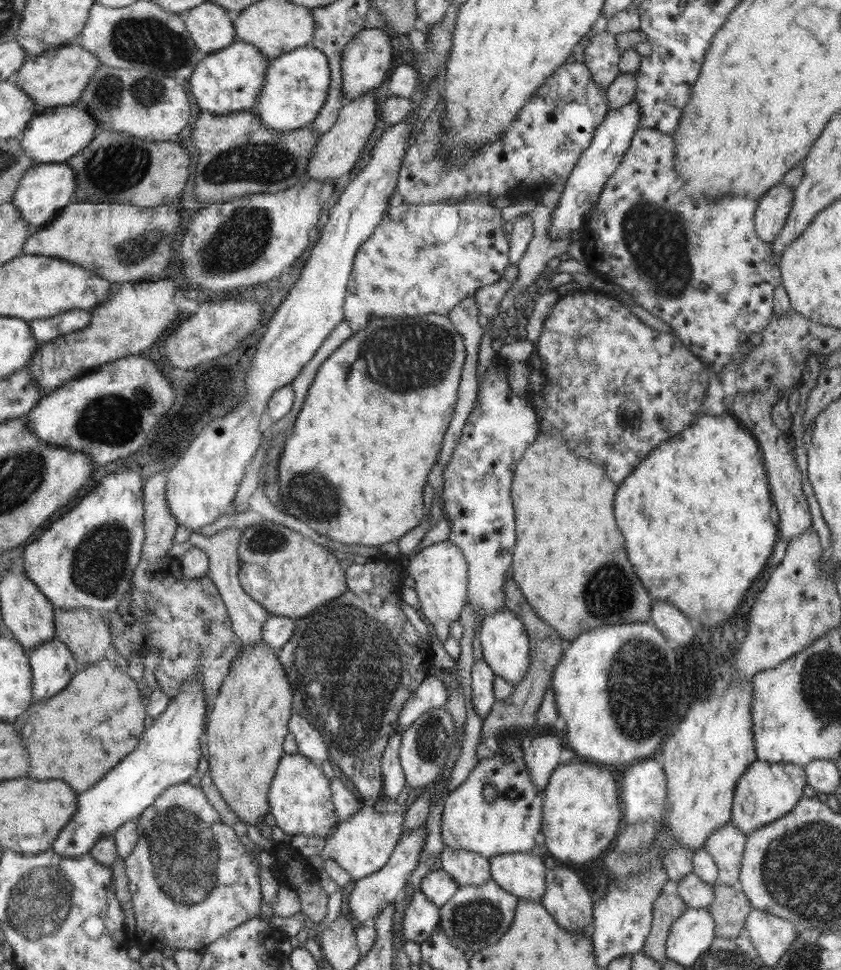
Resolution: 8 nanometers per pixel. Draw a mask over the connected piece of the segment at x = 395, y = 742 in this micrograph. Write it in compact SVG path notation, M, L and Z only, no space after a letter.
M396 731L390 737L381 762L381 772L384 776L383 794L390 799L397 799L400 792L407 786L404 769L400 762L400 742L402 733Z

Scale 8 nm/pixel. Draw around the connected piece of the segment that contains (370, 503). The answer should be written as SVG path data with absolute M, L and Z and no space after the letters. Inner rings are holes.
M428 314L418 317L376 318L360 332L352 334L340 347L318 368L318 372L305 397L302 409L295 420L292 438L284 443L282 455L278 465L278 481L280 484L280 502L284 504L284 512L296 516L298 520L306 522L320 534L326 534L336 542L349 544L353 550L362 546L380 547L386 542L399 540L412 528L420 525L424 518L425 508L422 498L424 486L429 483L430 470L436 464L443 447L444 436L448 431L450 420L454 414L456 400L458 398L458 386L462 378L462 368L467 358L463 336L456 331L447 316ZM364 358L368 362L368 370L364 372L366 380L362 380L362 386L354 386L354 360Z

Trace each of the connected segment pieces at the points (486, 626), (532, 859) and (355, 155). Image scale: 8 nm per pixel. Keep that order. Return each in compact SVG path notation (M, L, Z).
M505 607L493 615L486 615L482 618L479 633L482 656L490 664L496 676L505 678L513 685L520 682L530 666L529 638L522 620Z
M508 853L489 858L491 879L520 899L541 902L545 893L543 858L528 853Z
M374 91L362 95L356 100L347 101L340 109L338 118L332 128L319 135L318 143L312 147L306 178L335 184L342 177L348 175L348 172L354 168L354 165L360 159L362 150L366 146L372 131L374 131L376 119L378 119L376 108Z

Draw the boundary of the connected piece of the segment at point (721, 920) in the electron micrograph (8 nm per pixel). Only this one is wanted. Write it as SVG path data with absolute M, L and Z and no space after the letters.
M718 882L713 885L714 898L707 910L715 920L714 932L716 936L734 939L745 927L748 914L752 910L751 903L739 886Z

